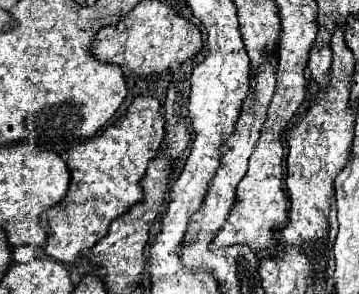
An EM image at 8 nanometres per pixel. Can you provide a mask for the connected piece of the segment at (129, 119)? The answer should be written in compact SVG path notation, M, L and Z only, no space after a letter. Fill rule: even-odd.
M137 96L123 118L107 126L101 134L69 148L69 190L61 202L45 212L47 220L41 218L41 226L47 234L43 246L47 256L55 262L71 264L79 252L89 250L107 234L111 220L141 200L141 176L145 174L147 164L159 154L165 136L163 126L165 120L161 116L159 100Z

